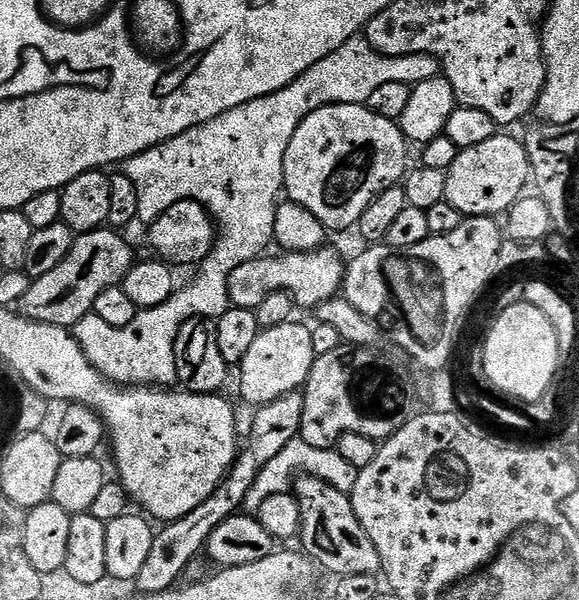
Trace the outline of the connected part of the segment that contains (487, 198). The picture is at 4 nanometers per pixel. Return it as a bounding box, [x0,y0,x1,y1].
[444,134,530,218]

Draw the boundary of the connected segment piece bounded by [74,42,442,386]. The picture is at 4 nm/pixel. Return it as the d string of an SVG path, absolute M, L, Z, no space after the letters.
M349 42L342 45L337 52L330 53L322 62L318 62L310 70L302 73L296 81L282 90L269 96L258 98L254 102L246 102L210 122L191 128L181 136L175 136L164 144L154 146L142 154L132 156L123 161L123 175L134 182L134 190L140 193L140 210L137 219L146 226L170 210L183 200L193 200L203 204L216 222L218 235L216 247L208 255L208 259L199 265L196 281L188 289L177 290L162 306L145 308L137 311L134 322L130 326L115 328L102 322L95 314L89 314L76 323L74 335L82 346L86 358L112 383L121 386L172 386L177 383L176 375L176 339L180 328L188 320L197 318L218 318L228 311L228 283L230 274L238 266L251 260L258 260L273 247L274 218L284 192L284 159L290 146L290 138L298 130L301 122L314 110L325 108L333 102L367 102L370 94L378 90L380 84L386 82L402 82L403 84L421 84L430 78L441 75L442 69L433 56L419 52L409 56L389 58L376 51L367 42Z

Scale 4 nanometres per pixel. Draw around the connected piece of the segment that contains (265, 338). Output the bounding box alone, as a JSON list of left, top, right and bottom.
[238,322,317,406]

